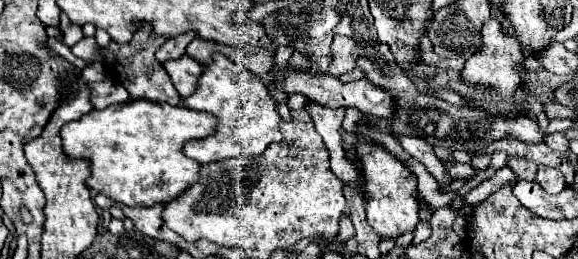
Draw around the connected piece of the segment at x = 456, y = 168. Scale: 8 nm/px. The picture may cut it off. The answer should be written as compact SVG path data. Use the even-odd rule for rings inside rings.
M453 160L453 162L443 162L443 166L445 166L445 170L447 170L447 174L449 174L449 178L453 178L453 180L469 180L469 178L473 178L473 174L475 174L475 170L469 166L469 164L461 164L461 162L457 162L457 160Z

